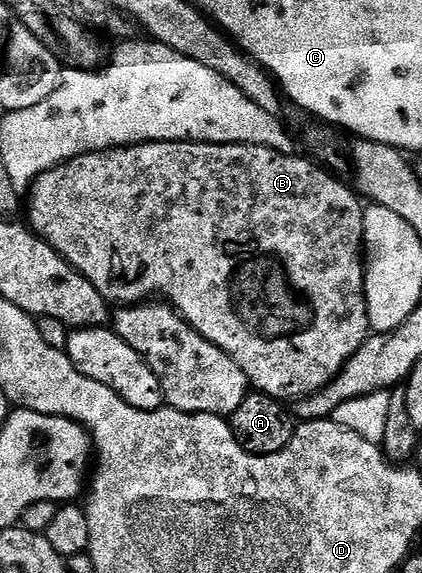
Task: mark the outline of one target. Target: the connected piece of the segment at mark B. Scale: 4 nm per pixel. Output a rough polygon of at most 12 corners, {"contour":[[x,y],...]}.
{"contour":[[297,153],[68,159],[27,223],[282,401],[369,338],[365,207]]}

